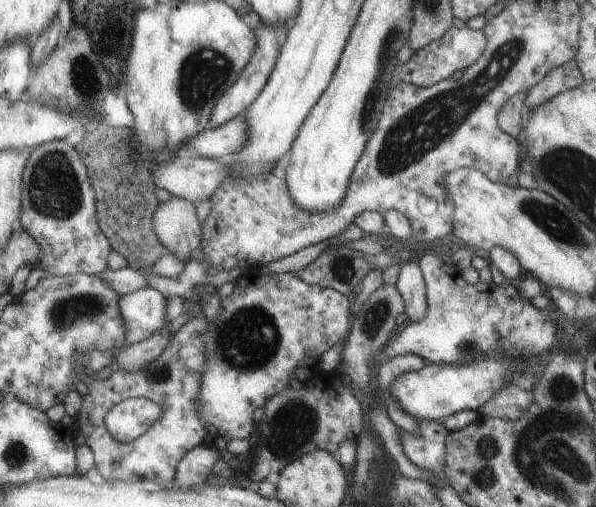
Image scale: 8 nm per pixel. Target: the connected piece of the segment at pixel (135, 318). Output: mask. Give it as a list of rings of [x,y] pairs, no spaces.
[[[145,286],[119,295],[117,312],[123,320],[123,344],[120,348],[124,349],[163,327],[166,299],[153,288]]]

